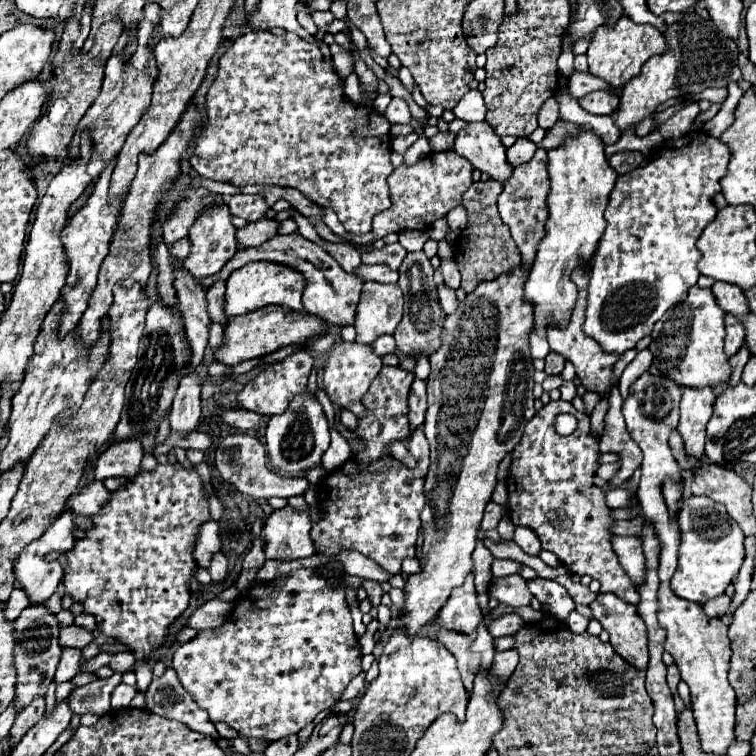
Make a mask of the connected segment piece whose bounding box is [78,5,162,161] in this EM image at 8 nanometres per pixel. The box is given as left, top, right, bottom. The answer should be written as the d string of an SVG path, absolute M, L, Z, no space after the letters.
M146 5L146 7L144 7L144 17L142 17L142 21L138 21L138 25L136 25L136 27L138 27L138 29L136 29L136 43L138 43L138 45L136 45L136 51L128 57L128 61L126 61L126 49L124 49L124 47L126 47L126 41L130 39L130 33L128 33L128 29L124 29L122 37L118 39L118 43L116 43L116 47L114 47L114 51L112 51L112 55L110 55L110 59L108 59L108 63L106 63L106 75L104 75L102 91L100 91L98 99L92 103L92 107L86 111L86 115L82 117L82 121L78 123L78 131L90 129L90 131L96 131L96 135L92 135L94 139L104 139L104 143L98 143L98 145L104 145L104 147L94 149L94 151L98 151L98 155L100 155L102 161L112 159L112 155L116 155L116 153L120 151L120 147L124 145L126 135L138 125L140 117L142 117L144 111L148 109L152 85L154 85L154 81L158 79L158 67L156 67L156 63L154 63L150 39L152 39L154 27L160 23L160 11L162 11L162 9L160 9L158 5Z

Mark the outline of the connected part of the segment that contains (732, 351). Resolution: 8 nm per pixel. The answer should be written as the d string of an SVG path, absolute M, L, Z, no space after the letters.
M726 315L726 341L724 341L724 353L728 357L736 355L744 343L744 327L734 319L732 315Z

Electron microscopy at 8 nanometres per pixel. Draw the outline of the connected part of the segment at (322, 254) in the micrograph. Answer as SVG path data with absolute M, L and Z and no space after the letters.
M292 233L292 235L276 235L272 239L268 239L266 243L258 245L258 247L248 247L248 249L240 249L236 251L236 255L222 267L222 271L218 271L216 275L210 275L206 279L200 279L198 283L208 289L210 285L214 285L216 281L226 281L230 277L230 273L234 269L244 267L250 261L274 261L274 263L282 263L288 267L294 267L296 271L300 271L306 279L308 279L308 287L304 289L302 295L302 305L308 313L320 315L322 319L344 327L344 325L352 325L354 313L356 313L356 303L360 297L360 289L362 289L362 279L356 279L356 275L346 273L342 267L338 267L338 263L324 251L320 249L316 243L304 239L300 233Z

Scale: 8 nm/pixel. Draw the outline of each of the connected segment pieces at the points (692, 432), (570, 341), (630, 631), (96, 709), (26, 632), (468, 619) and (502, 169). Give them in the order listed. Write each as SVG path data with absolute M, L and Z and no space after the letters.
M682 387L682 401L680 401L680 425L678 433L682 435L688 455L692 463L702 457L704 453L704 439L706 439L706 423L712 417L712 405L716 401L716 393L712 387Z
M576 269L576 271L572 273L572 281L574 281L574 283L578 285L578 289L580 289L576 309L572 311L572 319L570 319L570 323L568 323L566 329L554 329L554 327L548 329L548 343L550 343L552 351L560 353L562 357L566 357L566 359L576 367L576 373L580 375L582 385L584 385L588 391L596 391L596 393L604 395L604 391L610 389L612 383L614 383L614 377L612 377L612 365L614 365L620 357L618 357L618 355L608 355L606 351L600 351L600 345L598 345L594 339L588 339L588 335L584 335L584 331L582 331L582 323L584 323L584 309L586 309L588 273L582 273L580 269Z
M600 593L590 605L592 617L610 633L610 643L618 655L632 667L646 671L648 667L648 631L636 613L636 607L616 599L616 595Z
M115 672L112 677L98 679L94 683L88 683L84 687L76 687L70 695L70 707L74 713L96 713L104 715L110 711L110 693L122 683L124 673Z
M44 603L28 605L20 617L16 619L16 651L14 651L14 667L18 673L16 681L16 709L26 707L36 695L44 695L48 691L48 683L54 679L56 665L60 661L60 643L58 643L60 625L56 613L52 613Z
M470 573L464 585L452 589L452 595L438 613L438 625L452 631L474 635L480 621L482 621L482 611L474 587L474 575Z
M486 121L470 123L460 131L454 141L454 151L494 181L506 183L512 177L514 167L506 159L506 147Z

